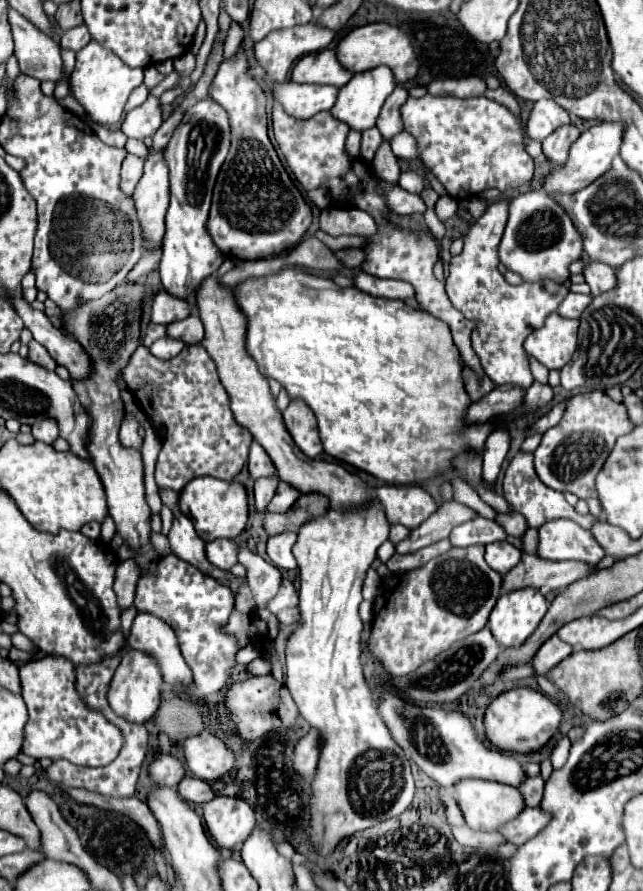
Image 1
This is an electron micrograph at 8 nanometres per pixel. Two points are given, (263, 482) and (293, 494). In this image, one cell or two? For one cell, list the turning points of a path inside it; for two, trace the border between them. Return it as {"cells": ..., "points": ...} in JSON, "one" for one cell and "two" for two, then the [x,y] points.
{"cells":"two","points":[[267,511],[268,503],[270,503],[272,497],[274,497],[275,495],[277,486],[279,485],[279,480]]}

